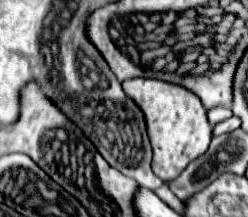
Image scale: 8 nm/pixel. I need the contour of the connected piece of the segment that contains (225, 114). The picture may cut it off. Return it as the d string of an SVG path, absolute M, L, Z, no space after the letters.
M217 106L217 108L207 110L207 116L209 116L209 122L215 126L217 122L229 118L229 116L231 116L231 110L229 110L229 108L223 108L223 106Z

